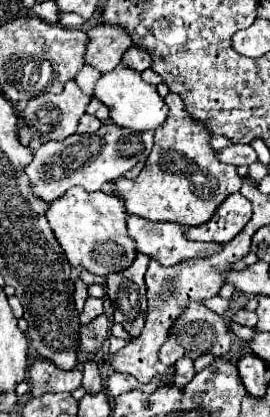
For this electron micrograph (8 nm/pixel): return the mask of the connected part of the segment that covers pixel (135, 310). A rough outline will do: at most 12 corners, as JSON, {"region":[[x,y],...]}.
{"region":[[150,258],[106,276],[114,322],[136,338],[144,326]]}

